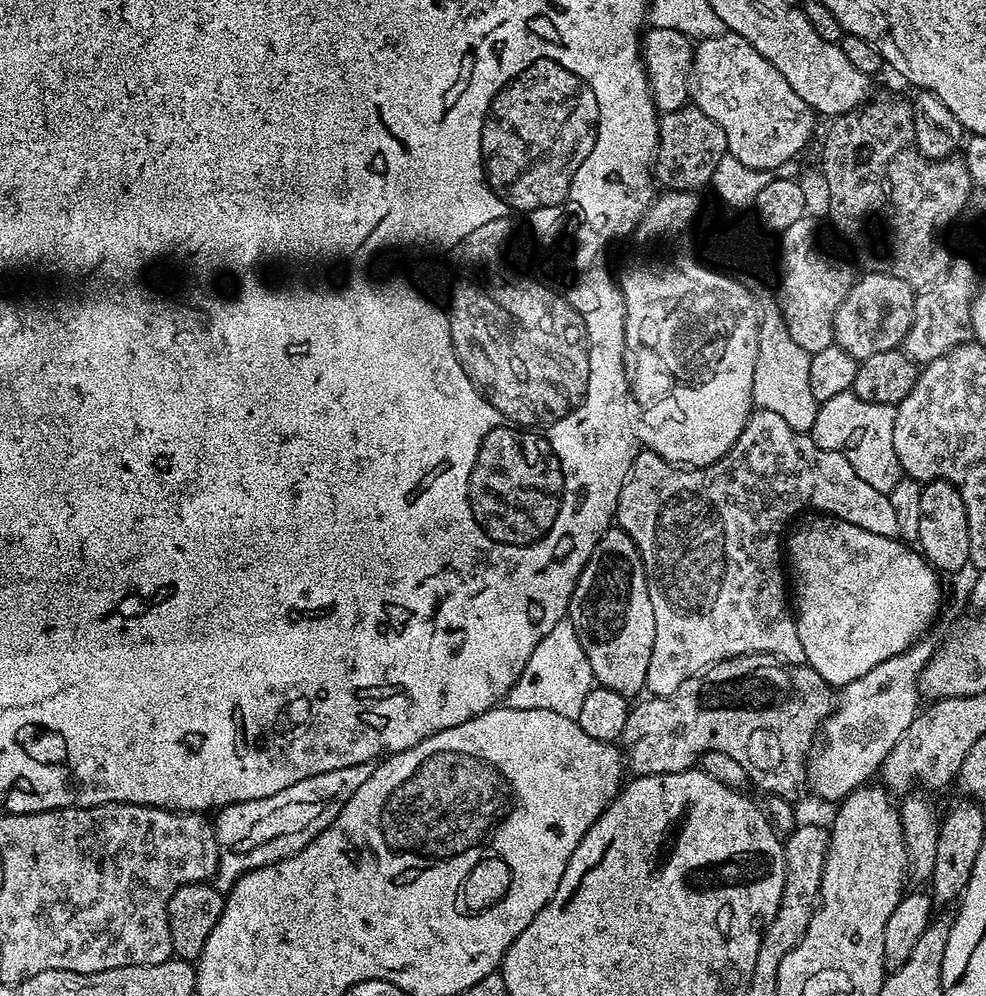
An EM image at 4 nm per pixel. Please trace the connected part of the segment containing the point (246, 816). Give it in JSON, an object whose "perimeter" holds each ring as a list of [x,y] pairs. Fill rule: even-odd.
{"perimeter":[[[359,764],[326,770],[326,774],[314,774],[302,782],[294,782],[294,786],[286,786],[286,790],[278,790],[278,794],[270,794],[270,798],[228,804],[219,809],[216,820],[214,816],[220,855],[220,867],[214,877],[216,887],[227,890],[242,874],[301,852],[338,818],[342,806],[370,778],[372,769],[372,764]]]}

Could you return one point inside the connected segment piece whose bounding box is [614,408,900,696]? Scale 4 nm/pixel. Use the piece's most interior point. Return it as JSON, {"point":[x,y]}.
{"point":[709,538]}

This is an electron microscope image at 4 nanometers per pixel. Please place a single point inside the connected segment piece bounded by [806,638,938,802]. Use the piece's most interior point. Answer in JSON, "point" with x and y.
{"point":[870,716]}

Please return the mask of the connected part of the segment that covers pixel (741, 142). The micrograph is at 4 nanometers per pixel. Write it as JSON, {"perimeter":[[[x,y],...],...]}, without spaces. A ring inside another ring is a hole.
{"perimeter":[[[727,30],[719,36],[703,37],[695,45],[690,96],[706,118],[714,118],[714,122],[722,126],[722,134],[726,134],[728,143],[727,155],[738,158],[742,166],[759,172],[771,173],[772,168],[780,168],[787,160],[794,159],[812,134],[814,113],[808,104],[790,90],[790,82],[786,82],[786,78],[782,78],[782,74],[778,74],[778,70],[774,70],[774,66],[770,66],[770,62],[766,62],[750,42],[746,42],[746,38]]]}

